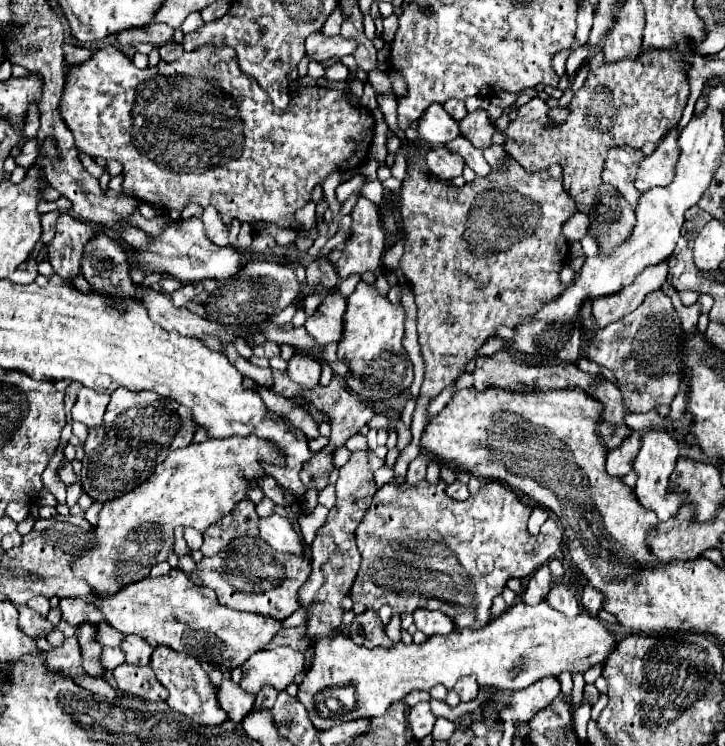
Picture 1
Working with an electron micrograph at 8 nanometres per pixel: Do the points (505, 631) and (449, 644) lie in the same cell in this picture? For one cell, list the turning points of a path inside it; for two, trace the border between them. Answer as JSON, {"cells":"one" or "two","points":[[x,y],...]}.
{"cells":"one","points":[[478,635]]}

